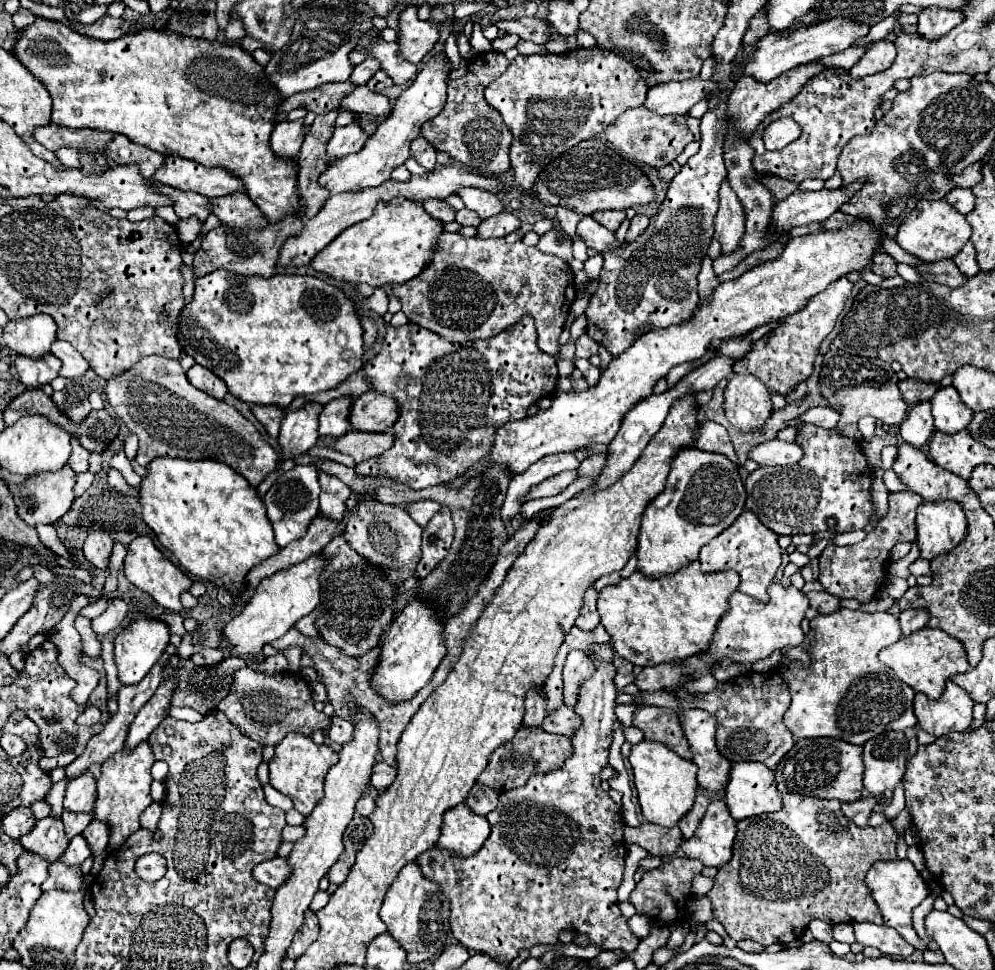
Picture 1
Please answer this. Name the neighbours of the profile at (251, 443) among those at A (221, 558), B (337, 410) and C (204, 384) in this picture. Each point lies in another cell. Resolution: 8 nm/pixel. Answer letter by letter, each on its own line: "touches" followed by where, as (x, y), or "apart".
A: touches (207, 458)
B: apart
C: touches (201, 390)

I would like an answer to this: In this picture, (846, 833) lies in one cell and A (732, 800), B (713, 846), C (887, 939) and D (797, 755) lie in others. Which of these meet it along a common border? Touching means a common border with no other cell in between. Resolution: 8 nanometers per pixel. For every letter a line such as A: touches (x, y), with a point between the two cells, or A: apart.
A: touches (764, 813)
B: touches (732, 846)
C: touches (867, 921)
D: touches (813, 796)

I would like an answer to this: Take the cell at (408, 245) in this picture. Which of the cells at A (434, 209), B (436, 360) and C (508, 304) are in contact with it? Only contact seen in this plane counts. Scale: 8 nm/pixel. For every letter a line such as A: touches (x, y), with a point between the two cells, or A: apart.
A: touches (429, 214)
B: apart
C: touches (426, 267)

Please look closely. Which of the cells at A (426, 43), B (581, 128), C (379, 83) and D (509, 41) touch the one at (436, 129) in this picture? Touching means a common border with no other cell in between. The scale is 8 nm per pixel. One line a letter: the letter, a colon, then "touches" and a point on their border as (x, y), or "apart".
A: apart
B: touches (499, 112)
C: apart
D: touches (498, 51)

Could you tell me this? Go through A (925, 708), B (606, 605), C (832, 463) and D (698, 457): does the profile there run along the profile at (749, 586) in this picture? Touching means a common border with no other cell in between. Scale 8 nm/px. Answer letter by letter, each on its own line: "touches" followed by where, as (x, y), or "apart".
A: apart
B: touches (720, 571)
C: touches (761, 521)
D: touches (720, 533)

